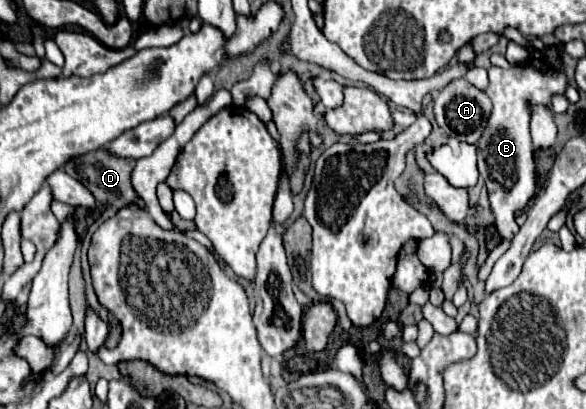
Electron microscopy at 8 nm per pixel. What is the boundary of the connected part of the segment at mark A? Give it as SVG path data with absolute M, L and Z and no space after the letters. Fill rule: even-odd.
M463 78L455 80L455 82L449 82L439 92L439 96L433 104L433 114L435 114L435 120L437 120L439 128L447 136L453 136L453 138L457 138L461 142L467 142L467 144L475 144L479 140L479 136L483 132L483 126L487 124L489 112L491 112L491 100L487 98L487 94L483 94L483 90L471 86Z

